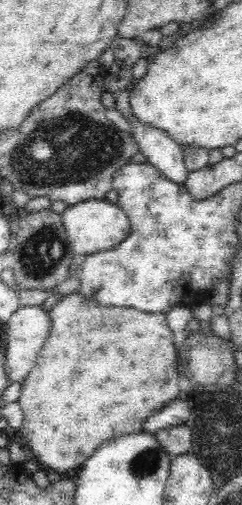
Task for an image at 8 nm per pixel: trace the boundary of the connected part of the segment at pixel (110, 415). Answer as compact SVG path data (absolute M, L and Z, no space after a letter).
M73 292L73 294L64 296L59 300L48 312L48 317L51 321L48 337L39 352L39 356L37 356L35 366L31 368L31 372L21 383L21 395L17 401L19 401L23 411L23 424L18 430L18 435L25 450L33 452L33 458L40 468L44 470L49 468L53 472L63 474L63 478L72 478L75 476L73 468L83 464L83 460L87 460L87 456L91 456L91 452L95 452L95 448L99 448L103 442L109 442L113 438L143 432L145 418L149 418L153 412L159 412L167 402L171 402L179 396L182 378L177 371L177 348L175 348L175 344L178 337L175 337L169 329L164 313L149 314L136 308L101 306L95 300L90 300L78 294L78 292Z

